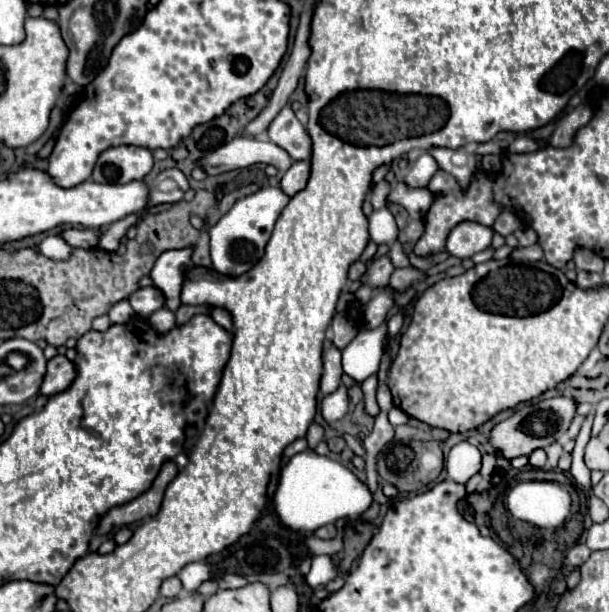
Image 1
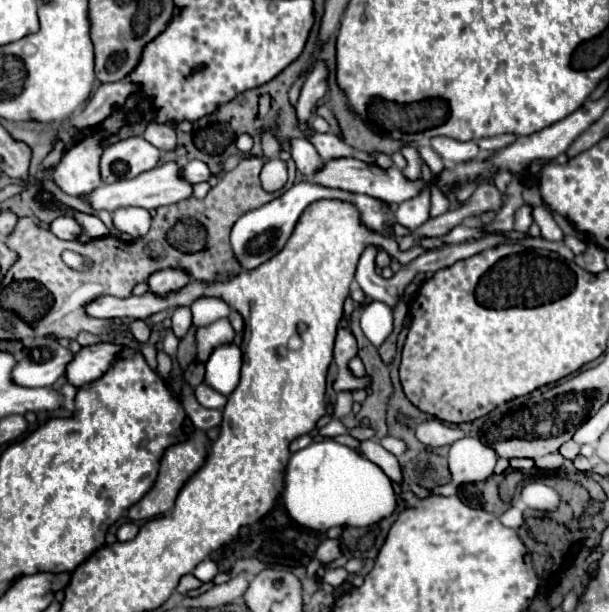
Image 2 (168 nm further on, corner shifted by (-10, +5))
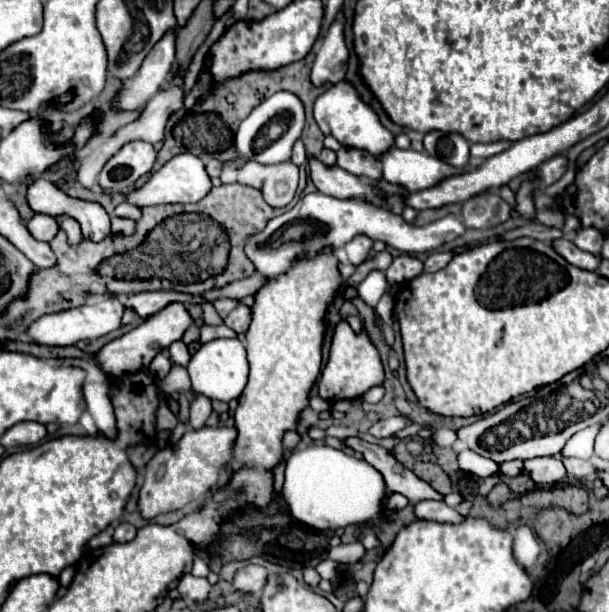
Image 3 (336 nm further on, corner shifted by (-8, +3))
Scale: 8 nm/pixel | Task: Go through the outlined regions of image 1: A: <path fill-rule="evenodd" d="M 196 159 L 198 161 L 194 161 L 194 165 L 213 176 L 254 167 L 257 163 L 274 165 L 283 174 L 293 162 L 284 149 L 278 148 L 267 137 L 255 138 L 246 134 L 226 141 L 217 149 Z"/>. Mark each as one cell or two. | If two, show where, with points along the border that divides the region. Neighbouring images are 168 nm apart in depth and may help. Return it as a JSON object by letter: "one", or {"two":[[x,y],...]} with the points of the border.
{"A":"one"}

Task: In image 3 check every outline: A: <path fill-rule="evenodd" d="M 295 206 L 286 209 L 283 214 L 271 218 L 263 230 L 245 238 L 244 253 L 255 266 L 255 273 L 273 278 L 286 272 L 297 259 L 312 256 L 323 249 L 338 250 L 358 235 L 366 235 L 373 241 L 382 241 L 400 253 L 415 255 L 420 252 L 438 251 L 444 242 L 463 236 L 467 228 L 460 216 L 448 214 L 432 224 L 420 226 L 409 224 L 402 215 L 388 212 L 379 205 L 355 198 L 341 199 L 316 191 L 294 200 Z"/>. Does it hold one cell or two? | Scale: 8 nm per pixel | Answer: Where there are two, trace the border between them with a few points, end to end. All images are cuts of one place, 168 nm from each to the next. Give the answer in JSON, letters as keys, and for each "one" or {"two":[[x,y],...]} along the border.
{"A":"one"}

